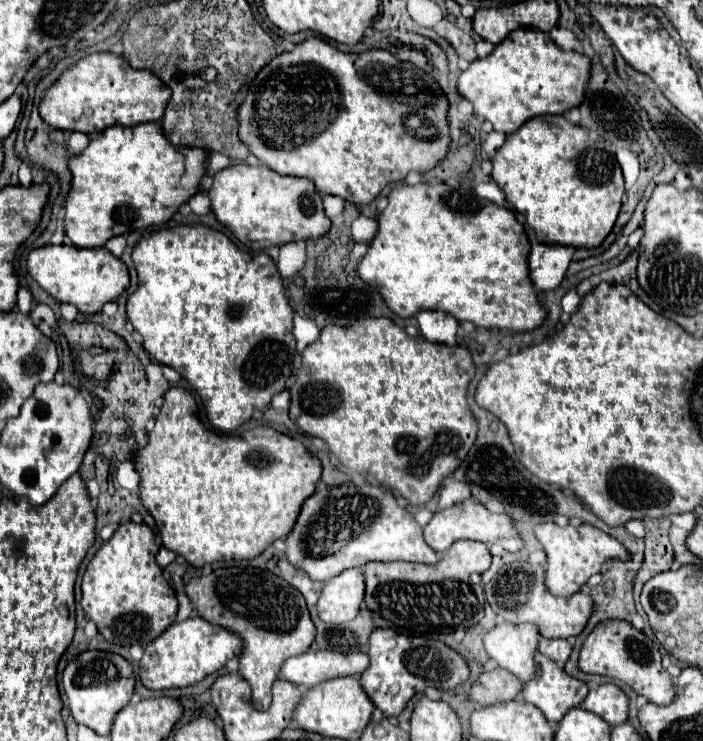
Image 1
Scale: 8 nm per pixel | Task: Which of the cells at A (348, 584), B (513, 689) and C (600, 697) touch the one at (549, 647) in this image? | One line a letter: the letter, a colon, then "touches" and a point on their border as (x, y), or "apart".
A: apart
B: apart
C: apart

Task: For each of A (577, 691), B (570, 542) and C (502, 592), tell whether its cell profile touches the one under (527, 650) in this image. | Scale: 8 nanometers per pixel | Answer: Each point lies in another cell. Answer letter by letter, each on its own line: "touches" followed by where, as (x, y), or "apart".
A: touches (535, 668)
B: apart
C: touches (537, 628)

